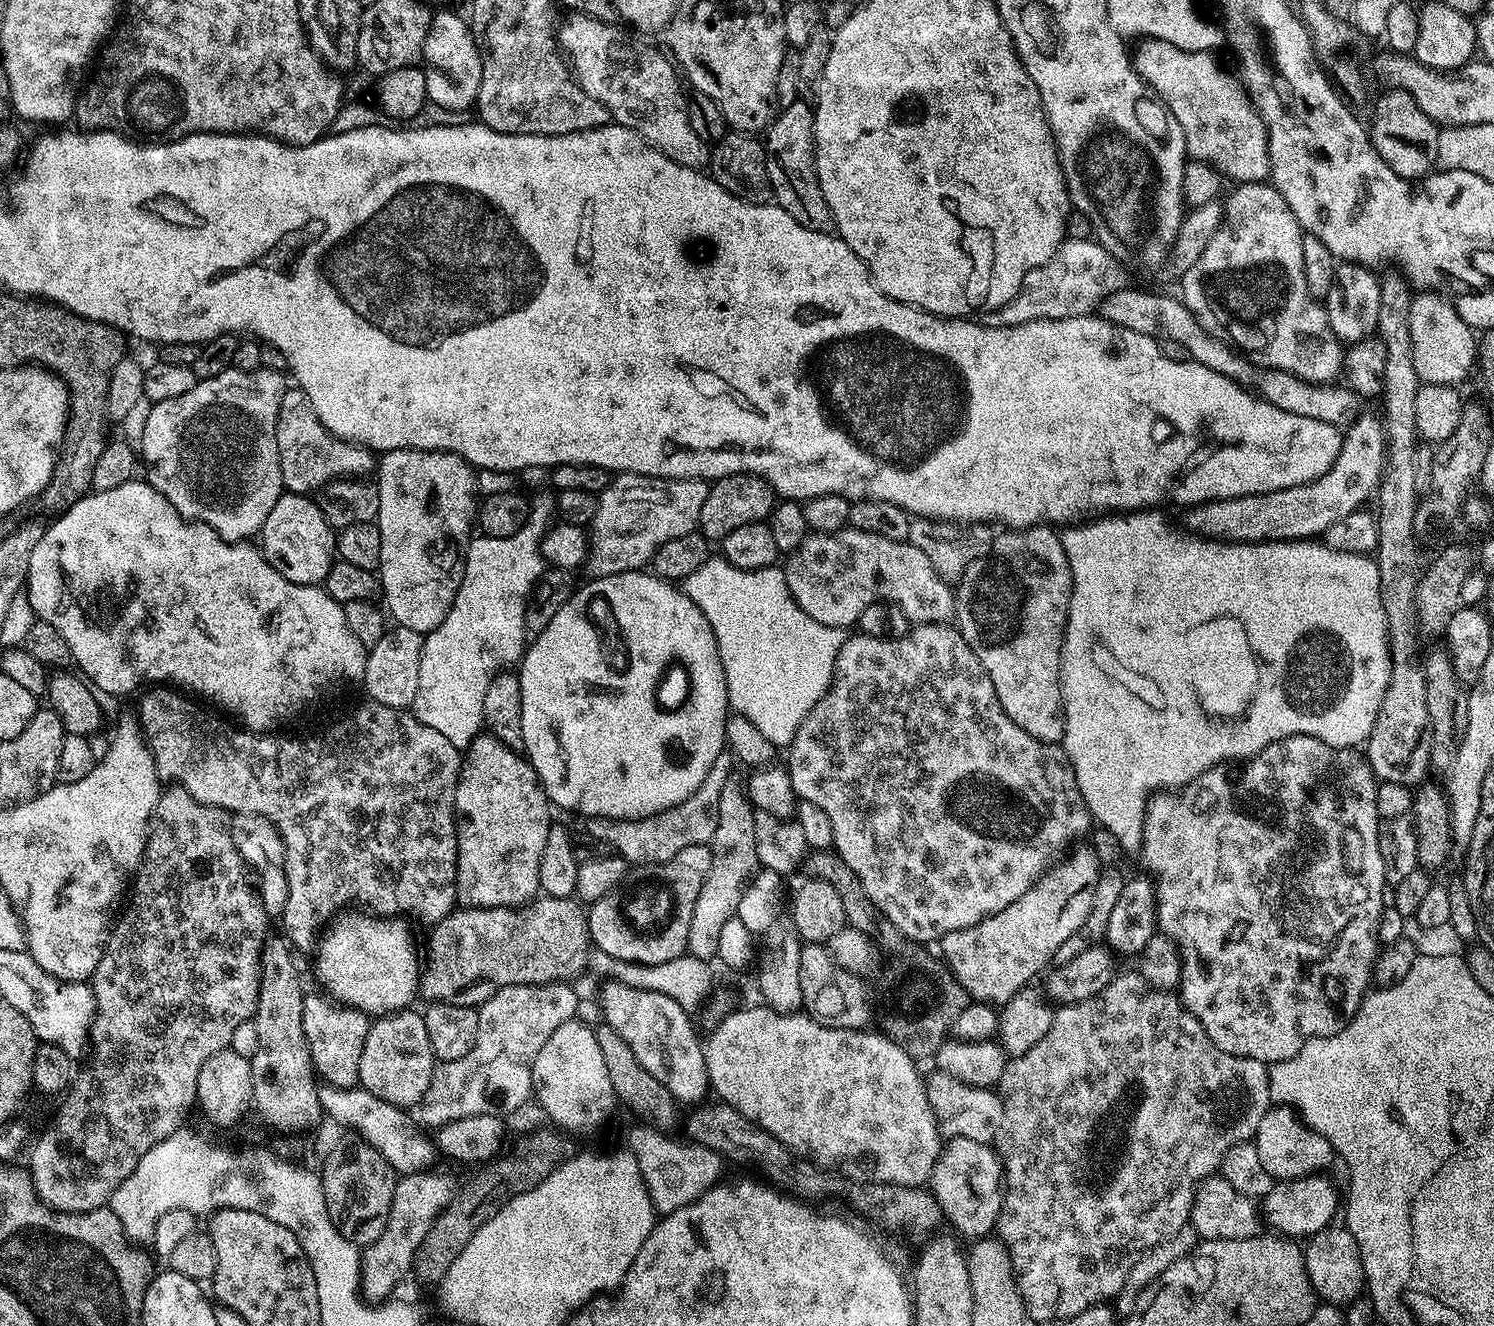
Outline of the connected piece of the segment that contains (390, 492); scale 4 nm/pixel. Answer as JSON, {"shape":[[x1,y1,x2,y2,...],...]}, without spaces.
{"shape":[[396,448,379,457,379,476,378,514,374,522,382,534,378,579,385,600,383,603,387,615,399,627,427,634,436,629,446,614,450,614,458,586,462,586,468,541,473,535,474,521,478,516,477,473,472,465,453,452]]}

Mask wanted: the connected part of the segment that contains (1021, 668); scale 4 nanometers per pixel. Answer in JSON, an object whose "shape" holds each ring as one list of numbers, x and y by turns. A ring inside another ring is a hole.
{"shape":[[1036,524,1033,528,1018,528,1001,532,1004,533,1001,536,999,533,991,541,988,555,980,556,974,562,970,562,970,566,966,566,966,570,955,585,956,614,954,624,962,634,964,641,970,646,970,650,974,650,978,662,982,662,986,674,990,674,990,682,994,682,994,694,998,694,998,702,1002,706,1002,710,1006,714,1010,714,1010,718,1014,722,1018,722,1018,726,1022,726,1022,730,1026,730,1026,734,1030,734,1030,738,1038,738,1044,744,1060,744,1064,738,1064,703,1060,693,1060,651,1064,645,1064,631,1072,597,1070,562,1066,558,1066,550,1060,541,1061,533,1055,527,1048,524]]}

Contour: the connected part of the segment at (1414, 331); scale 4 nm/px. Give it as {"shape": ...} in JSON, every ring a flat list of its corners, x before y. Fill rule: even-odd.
{"shape":[[1420,290,1413,295,1410,306,1410,342,1414,350,1414,370,1426,384,1463,385,1463,380,1477,367,1478,336,1458,314,1455,303,1436,290]]}

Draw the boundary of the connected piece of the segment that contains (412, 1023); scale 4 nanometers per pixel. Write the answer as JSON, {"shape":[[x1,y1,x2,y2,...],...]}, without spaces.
{"shape":[[401,1010,389,1012,373,1019,368,1025,366,1046,362,1046,362,1058,358,1061,359,1087,364,1088,374,1098,382,1098,382,1102,390,1102,405,1110,412,1110,419,1105,420,1099,426,1094,426,1086,430,1086,432,1072,438,1063,432,1054,430,1034,426,1034,426,1022,419,1011]]}

